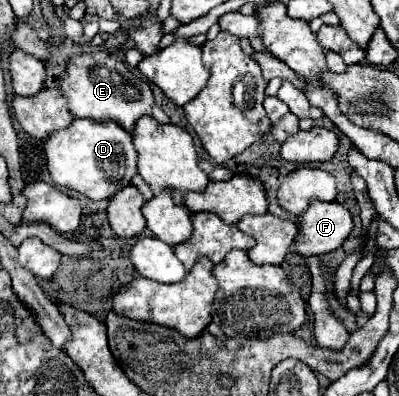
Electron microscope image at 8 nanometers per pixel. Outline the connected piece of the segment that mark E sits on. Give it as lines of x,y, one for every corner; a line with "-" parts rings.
105,48
73,56
61,78
61,92
69,100
69,110
75,118
91,118
99,122
115,120
125,132
133,132
135,122
141,116
151,116
155,106
151,86
131,72
119,56

